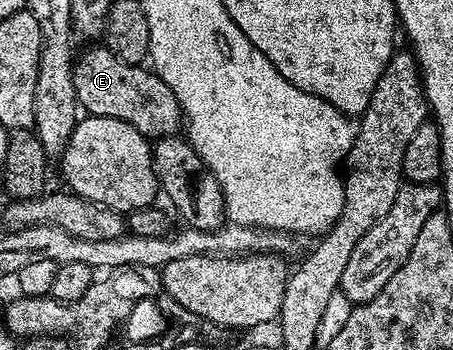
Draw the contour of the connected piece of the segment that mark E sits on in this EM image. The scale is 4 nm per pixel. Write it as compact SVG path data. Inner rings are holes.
M98 46L82 56L80 53L74 61L73 81L78 105L88 115L119 118L119 122L135 126L135 130L150 138L175 136L182 131L183 113L171 86L148 67L115 58L107 47Z

